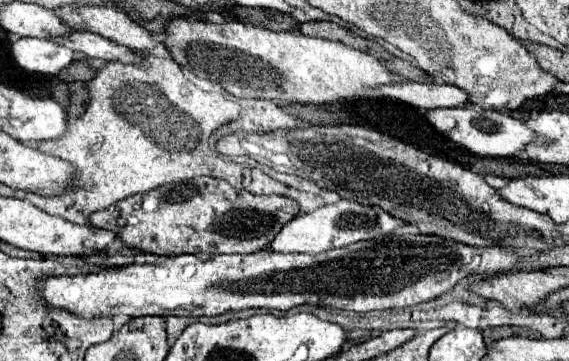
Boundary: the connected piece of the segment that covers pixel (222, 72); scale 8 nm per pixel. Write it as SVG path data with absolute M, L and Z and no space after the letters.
M174 19L168 25L164 43L168 43L168 51L178 65L188 67L202 79L220 83L236 97L324 105L356 101L362 99L368 89L404 81L374 55L352 49L344 43L308 37L300 31L276 33L240 21L218 25Z

